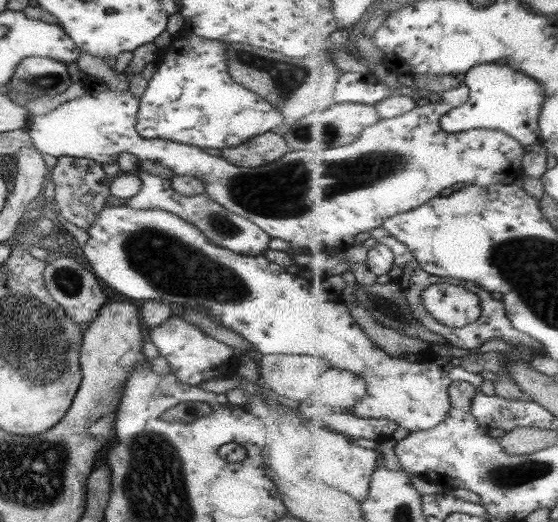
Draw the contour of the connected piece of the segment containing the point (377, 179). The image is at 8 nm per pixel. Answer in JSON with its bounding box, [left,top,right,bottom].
[25,78,526,266]

